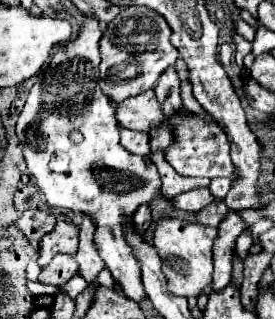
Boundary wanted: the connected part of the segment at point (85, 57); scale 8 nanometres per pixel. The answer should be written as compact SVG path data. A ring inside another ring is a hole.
M88 17L78 31L78 37L72 37L64 45L56 47L48 63L44 63L38 81L32 85L28 99L24 103L24 109L16 123L16 135L22 141L24 159L28 165L28 171L36 177L36 183L40 191L46 195L48 205L52 207L66 207L72 211L82 211L88 215L96 225L94 245L104 259L106 267L110 269L112 277L122 285L122 291L136 303L140 303L146 293L142 289L140 279L140 259L136 257L134 249L128 245L124 237L124 223L126 219L132 219L136 209L140 205L150 205L158 197L162 197L162 181L158 175L156 165L148 155L134 155L126 151L120 145L120 127L114 115L112 101L100 91L98 87L98 65L100 65L100 51L98 41L102 37L100 21L96 17ZM78 131L82 133L82 143L72 143L70 133Z

